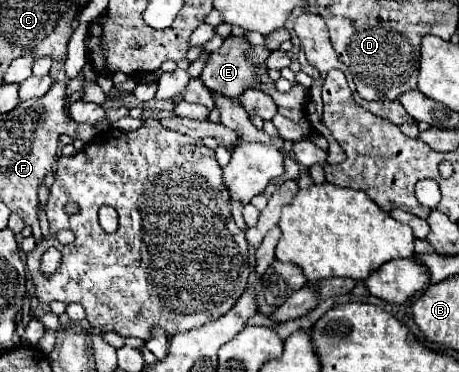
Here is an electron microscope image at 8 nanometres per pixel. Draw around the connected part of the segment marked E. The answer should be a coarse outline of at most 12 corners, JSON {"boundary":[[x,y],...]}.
{"boundary":[[226,37],[200,79],[210,91],[238,99],[260,89],[266,63],[252,63],[248,39]]}

